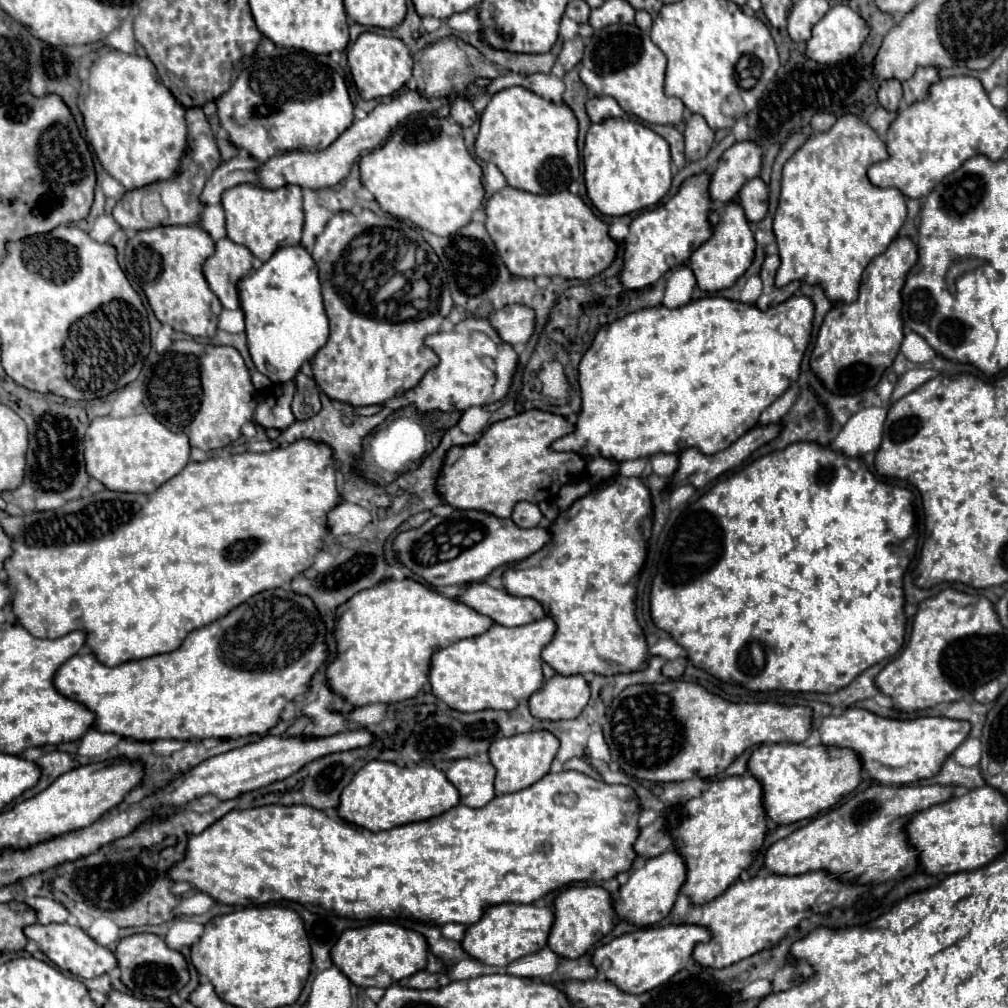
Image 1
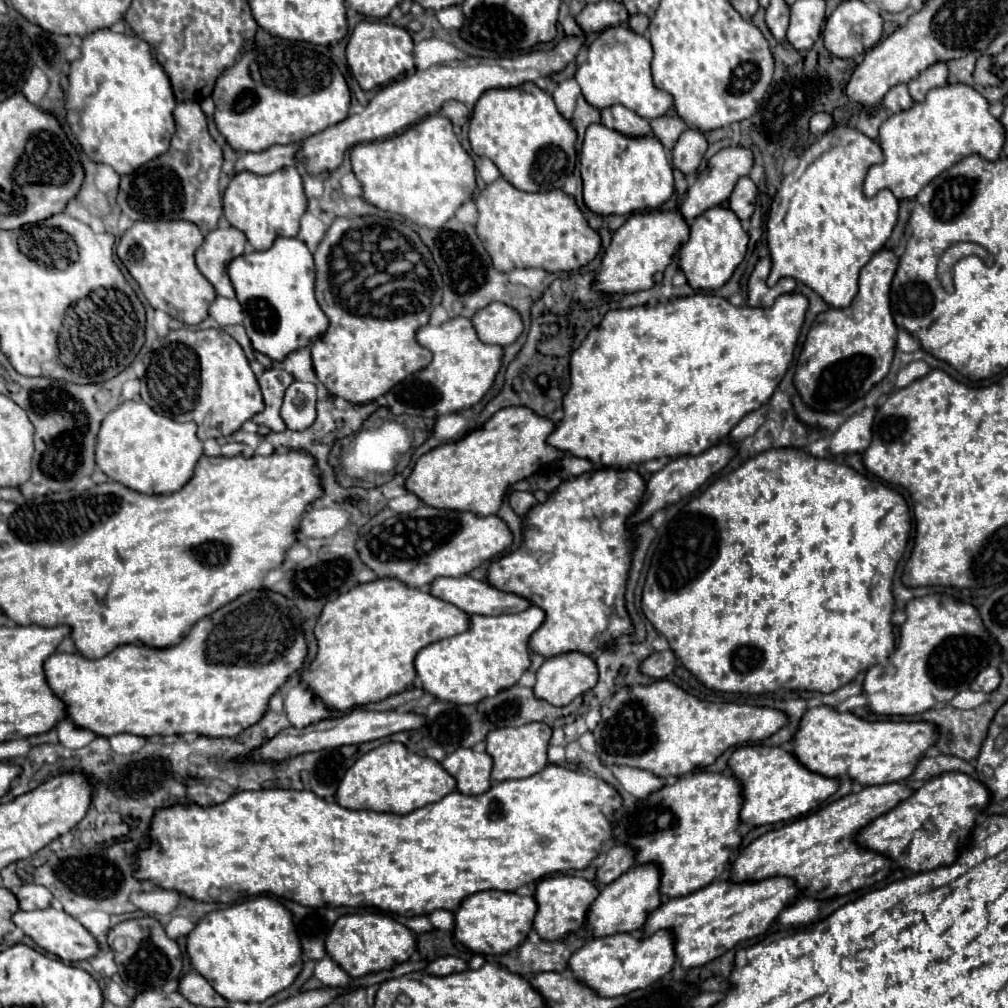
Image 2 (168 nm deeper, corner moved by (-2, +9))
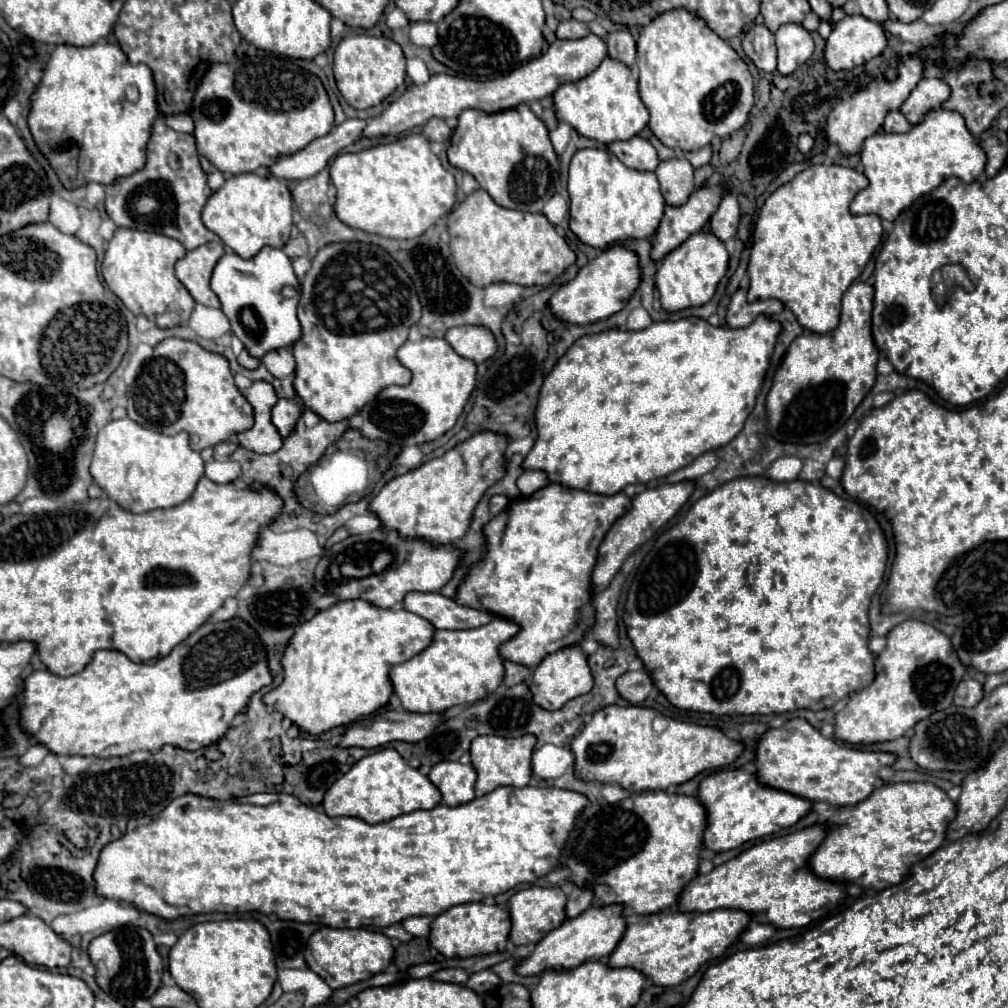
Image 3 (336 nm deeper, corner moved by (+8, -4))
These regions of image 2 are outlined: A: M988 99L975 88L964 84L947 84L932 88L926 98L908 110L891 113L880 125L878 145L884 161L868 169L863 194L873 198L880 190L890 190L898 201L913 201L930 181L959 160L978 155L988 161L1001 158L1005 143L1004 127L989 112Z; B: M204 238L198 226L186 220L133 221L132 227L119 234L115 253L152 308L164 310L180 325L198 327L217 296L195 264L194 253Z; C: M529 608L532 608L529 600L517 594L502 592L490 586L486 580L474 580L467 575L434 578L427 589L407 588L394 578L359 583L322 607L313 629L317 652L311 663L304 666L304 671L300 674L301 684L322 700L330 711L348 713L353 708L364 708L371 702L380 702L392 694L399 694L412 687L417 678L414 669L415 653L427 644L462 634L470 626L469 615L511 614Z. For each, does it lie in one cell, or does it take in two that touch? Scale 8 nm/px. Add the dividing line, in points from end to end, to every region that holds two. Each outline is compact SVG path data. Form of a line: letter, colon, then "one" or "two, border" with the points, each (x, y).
A: one
B: one
C: two, border (427, 589), (436, 597), (453, 603), (469, 614)

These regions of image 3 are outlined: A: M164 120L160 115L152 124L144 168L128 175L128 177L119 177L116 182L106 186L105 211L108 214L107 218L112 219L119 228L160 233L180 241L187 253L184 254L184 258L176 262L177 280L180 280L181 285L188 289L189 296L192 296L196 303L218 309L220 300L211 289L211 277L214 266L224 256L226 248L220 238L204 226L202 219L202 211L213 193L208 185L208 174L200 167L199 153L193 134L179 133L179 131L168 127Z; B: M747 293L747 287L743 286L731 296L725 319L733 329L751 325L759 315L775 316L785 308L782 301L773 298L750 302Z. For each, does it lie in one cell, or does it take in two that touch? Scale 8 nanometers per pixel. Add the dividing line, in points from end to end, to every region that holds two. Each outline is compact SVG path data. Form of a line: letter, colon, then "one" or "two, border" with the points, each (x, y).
A: two, border (220, 242), (209, 240), (187, 251)
B: one

